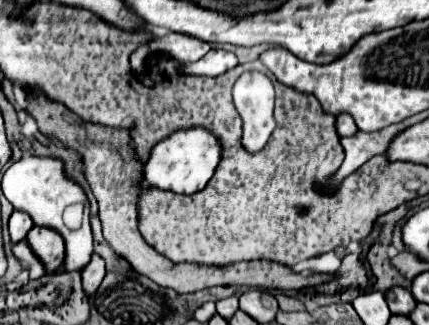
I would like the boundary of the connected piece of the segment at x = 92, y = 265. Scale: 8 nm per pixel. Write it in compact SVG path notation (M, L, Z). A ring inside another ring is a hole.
M99 254L91 256L91 262L85 266L85 270L81 272L83 276L83 290L87 296L97 292L97 286L101 286L101 280L105 276L105 262Z

